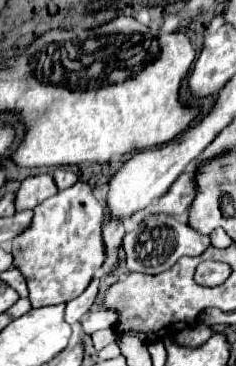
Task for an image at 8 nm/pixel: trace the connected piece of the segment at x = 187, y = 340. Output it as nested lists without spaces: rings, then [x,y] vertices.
[[[200,323],[200,325],[178,331],[174,335],[174,341],[176,341],[176,345],[182,345],[182,347],[200,347],[208,341],[210,335],[212,335],[212,329]]]

